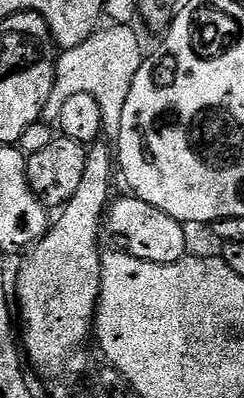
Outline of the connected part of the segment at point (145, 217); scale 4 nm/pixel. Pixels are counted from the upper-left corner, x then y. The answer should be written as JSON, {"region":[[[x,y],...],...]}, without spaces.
{"region":[[[124,194],[121,200],[113,199],[106,209],[106,232],[116,239],[115,247],[128,252],[134,258],[142,258],[159,264],[173,264],[189,255],[185,225],[162,214],[158,206],[142,202],[137,196]]]}

